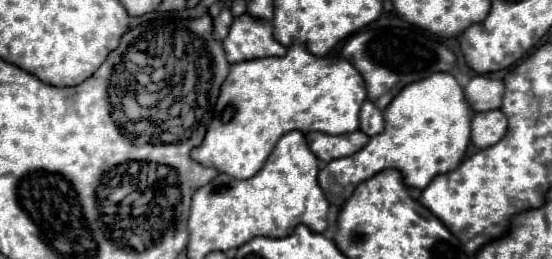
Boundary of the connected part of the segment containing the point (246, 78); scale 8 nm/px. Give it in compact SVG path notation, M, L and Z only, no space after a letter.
M300 42L292 44L280 58L258 58L230 66L230 74L222 84L212 124L204 136L204 142L192 150L192 158L202 166L212 166L232 178L252 178L270 156L272 148L290 130L300 132L326 132L346 134L358 130L360 106L366 100L366 84L360 72L342 56L314 56Z

